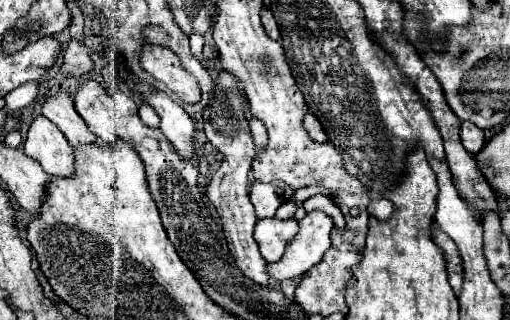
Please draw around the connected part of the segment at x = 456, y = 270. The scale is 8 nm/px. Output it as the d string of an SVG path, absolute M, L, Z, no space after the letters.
M434 229L432 231L432 239L436 241L436 245L444 251L446 255L446 267L448 267L448 279L450 279L450 285L454 289L454 293L458 295L460 289L462 289L462 257L458 253L458 247L456 243L440 229Z

